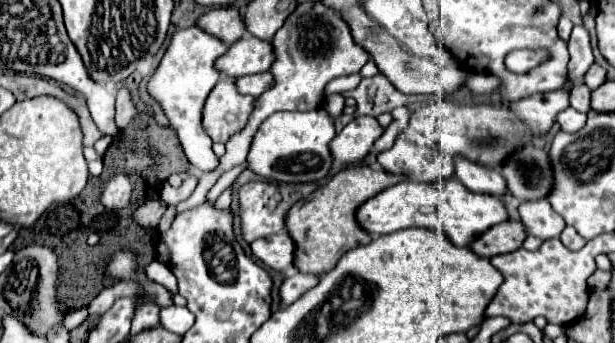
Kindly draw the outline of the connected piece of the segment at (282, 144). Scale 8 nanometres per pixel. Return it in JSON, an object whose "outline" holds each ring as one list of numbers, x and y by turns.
{"outline":[[323,108,313,112,277,112,275,116,269,116,255,134,247,156,249,170,273,182,299,184,323,180,335,166,329,150,329,142,335,134,335,124]]}

